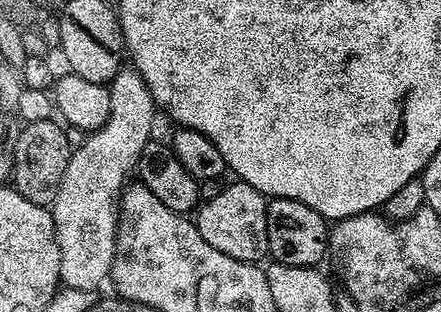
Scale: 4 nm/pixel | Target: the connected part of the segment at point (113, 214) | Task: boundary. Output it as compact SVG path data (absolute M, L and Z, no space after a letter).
M134 68L120 69L119 74L109 83L109 120L99 130L90 131L83 143L76 145L71 152L65 176L57 188L57 196L50 204L50 212L55 225L57 248L61 252L59 261L59 280L69 288L85 288L98 291L102 282L108 281L111 265L115 259L115 237L119 227L119 208L117 195L128 185L127 177L136 173L141 152L152 141L151 125L155 122L157 107L145 80L141 80Z

